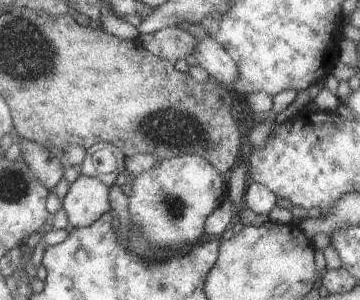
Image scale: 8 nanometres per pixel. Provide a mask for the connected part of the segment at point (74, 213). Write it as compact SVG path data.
M80 173L62 199L68 222L74 227L92 225L103 213L111 211L108 194L109 186L104 181Z

